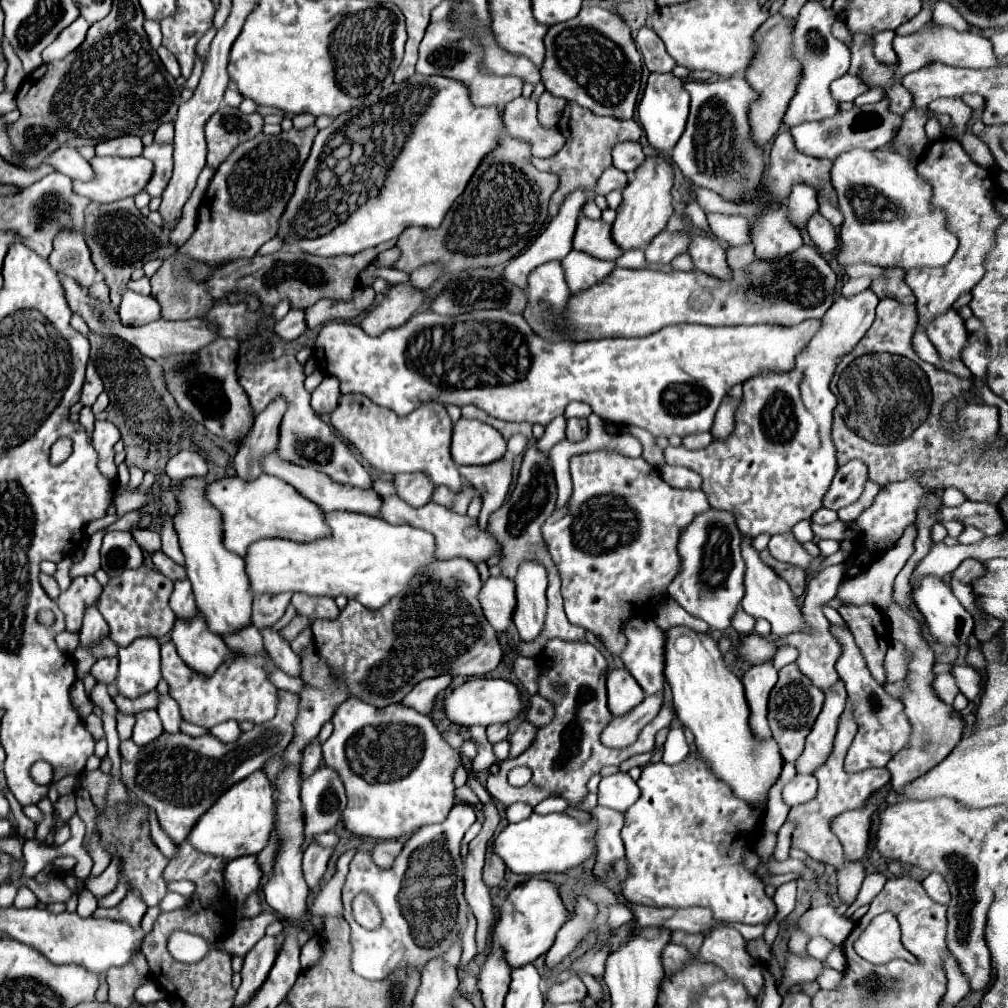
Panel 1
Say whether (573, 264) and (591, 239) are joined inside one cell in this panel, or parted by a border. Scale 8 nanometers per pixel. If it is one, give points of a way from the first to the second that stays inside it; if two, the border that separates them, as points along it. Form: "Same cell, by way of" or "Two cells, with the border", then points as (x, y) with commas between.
Two cells, with the border (573, 249), (578, 252), (585, 252), (586, 254), (590, 254), (590, 256), (594, 256), (594, 258), (599, 258), (600, 260), (607, 260), (615, 263)

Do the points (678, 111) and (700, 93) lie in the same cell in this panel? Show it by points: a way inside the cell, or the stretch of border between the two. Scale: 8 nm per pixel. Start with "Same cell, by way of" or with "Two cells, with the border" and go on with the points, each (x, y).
Two cells, with the border (667, 155), (673, 151), (674, 146), (678, 143), (678, 140), (681, 140), (682, 134), (686, 129), (691, 98), (684, 88), (685, 80)

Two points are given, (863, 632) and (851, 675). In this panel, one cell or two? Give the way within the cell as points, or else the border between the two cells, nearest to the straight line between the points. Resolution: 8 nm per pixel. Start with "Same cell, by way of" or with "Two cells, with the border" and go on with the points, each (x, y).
Two cells, with the border (847, 626), (854, 635), (856, 644), (862, 651), (862, 656), (866, 659), (866, 664), (872, 676), (884, 685)

